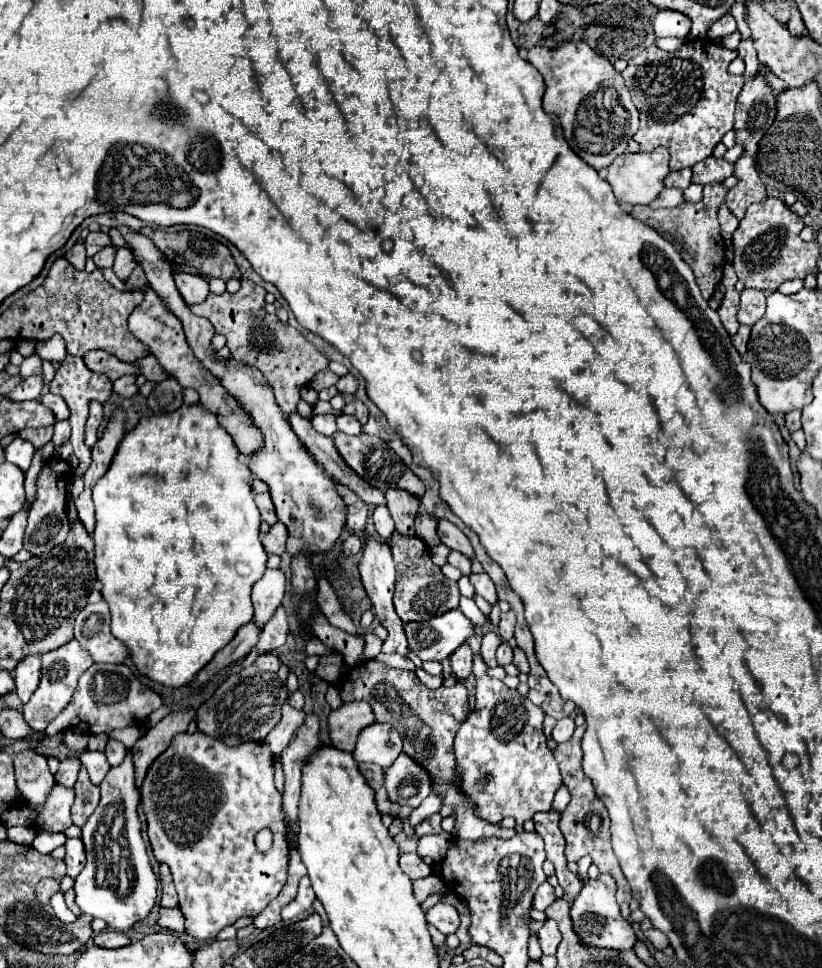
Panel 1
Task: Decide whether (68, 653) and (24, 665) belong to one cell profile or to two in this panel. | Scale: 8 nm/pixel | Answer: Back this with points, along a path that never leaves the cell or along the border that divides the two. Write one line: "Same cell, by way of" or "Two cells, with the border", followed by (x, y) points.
Two cells, with the border (24, 705), (27, 704), (27, 702), (31, 699), (31, 696), (35, 693), (37, 686), (39, 686), (42, 666), (41, 655)

